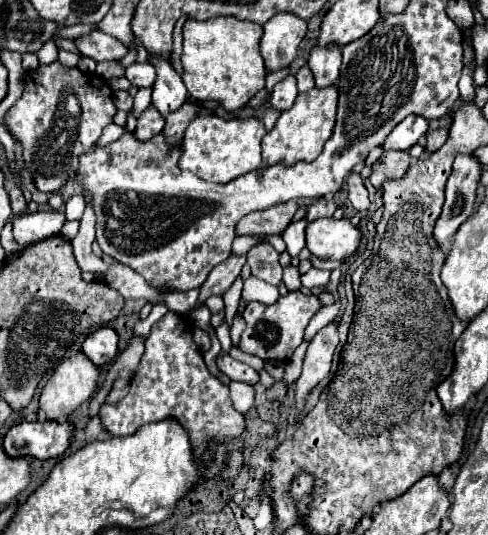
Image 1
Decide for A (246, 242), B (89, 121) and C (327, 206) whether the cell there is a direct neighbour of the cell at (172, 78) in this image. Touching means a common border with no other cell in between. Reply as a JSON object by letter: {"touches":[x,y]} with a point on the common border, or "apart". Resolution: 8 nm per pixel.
{"A":"apart","B":"apart","C":"apart"}

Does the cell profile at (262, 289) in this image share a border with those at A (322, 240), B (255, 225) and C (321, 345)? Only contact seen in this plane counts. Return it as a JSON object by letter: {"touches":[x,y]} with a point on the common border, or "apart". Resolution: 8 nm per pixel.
{"A":"apart","B":"apart","C":"apart"}

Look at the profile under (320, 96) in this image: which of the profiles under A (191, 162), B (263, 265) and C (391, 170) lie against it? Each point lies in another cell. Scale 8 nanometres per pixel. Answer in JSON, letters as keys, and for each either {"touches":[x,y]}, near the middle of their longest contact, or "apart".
{"A":{"touches":[261,149]},"B":"apart","C":"apart"}

